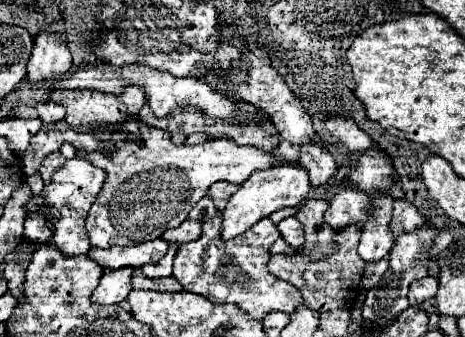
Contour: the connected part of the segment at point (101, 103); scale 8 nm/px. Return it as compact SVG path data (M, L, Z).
M127 86L123 94L109 94L99 90L53 90L49 98L67 108L65 120L71 126L91 126L91 128L123 124L127 116L137 116L145 104L145 94L137 86Z

